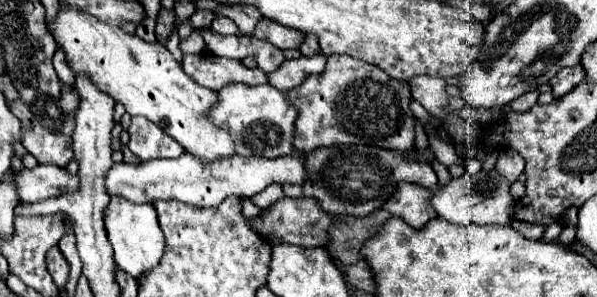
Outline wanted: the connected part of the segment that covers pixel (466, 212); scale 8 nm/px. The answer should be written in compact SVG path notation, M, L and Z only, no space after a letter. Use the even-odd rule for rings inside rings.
M480 171L478 175L462 175L452 179L448 185L442 185L430 199L430 205L438 213L438 217L456 223L456 225L508 225L514 213L514 199L510 197L510 185L498 171L486 173Z

